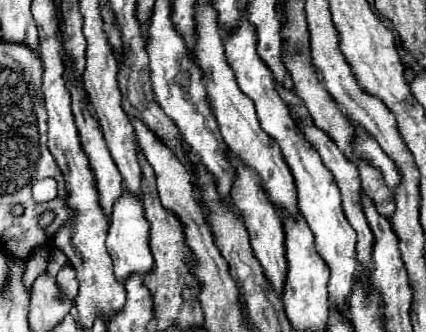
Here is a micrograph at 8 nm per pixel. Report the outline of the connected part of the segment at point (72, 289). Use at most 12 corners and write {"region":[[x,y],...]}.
{"region":[[65,264],[56,276],[59,288],[69,298],[77,296],[75,270]]}

